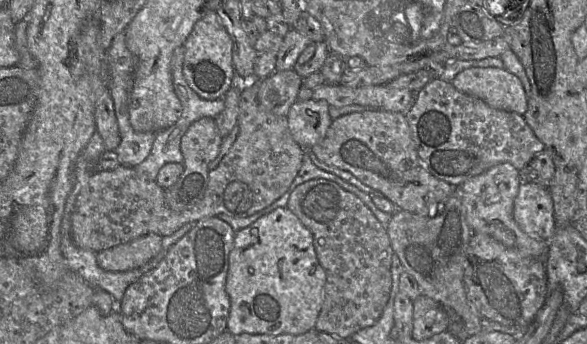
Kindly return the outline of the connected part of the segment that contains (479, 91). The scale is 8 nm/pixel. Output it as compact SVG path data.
M470 67L458 73L451 83L458 91L475 96L495 109L515 112L522 116L527 111L528 97L520 79L505 68Z

